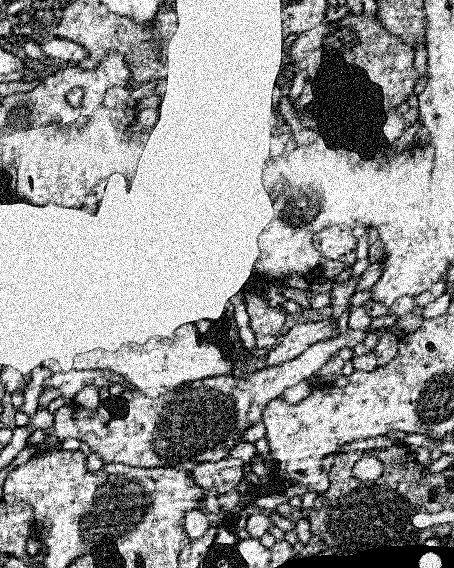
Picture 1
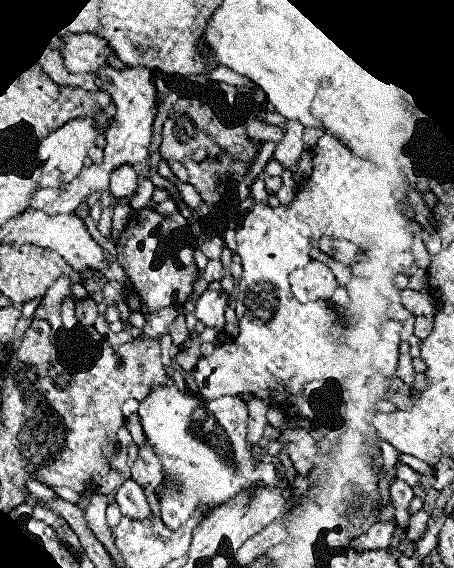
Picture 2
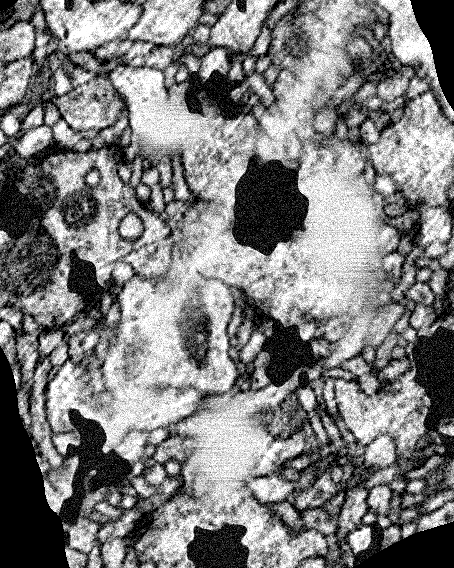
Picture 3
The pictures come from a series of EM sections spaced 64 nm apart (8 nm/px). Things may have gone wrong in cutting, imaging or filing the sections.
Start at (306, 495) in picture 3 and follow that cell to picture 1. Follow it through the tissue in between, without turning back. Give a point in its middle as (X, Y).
(230, 500)

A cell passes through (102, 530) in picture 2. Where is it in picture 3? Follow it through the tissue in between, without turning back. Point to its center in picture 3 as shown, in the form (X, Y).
(50, 338)

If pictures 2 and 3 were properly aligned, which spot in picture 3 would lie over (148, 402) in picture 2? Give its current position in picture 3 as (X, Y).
(141, 275)

